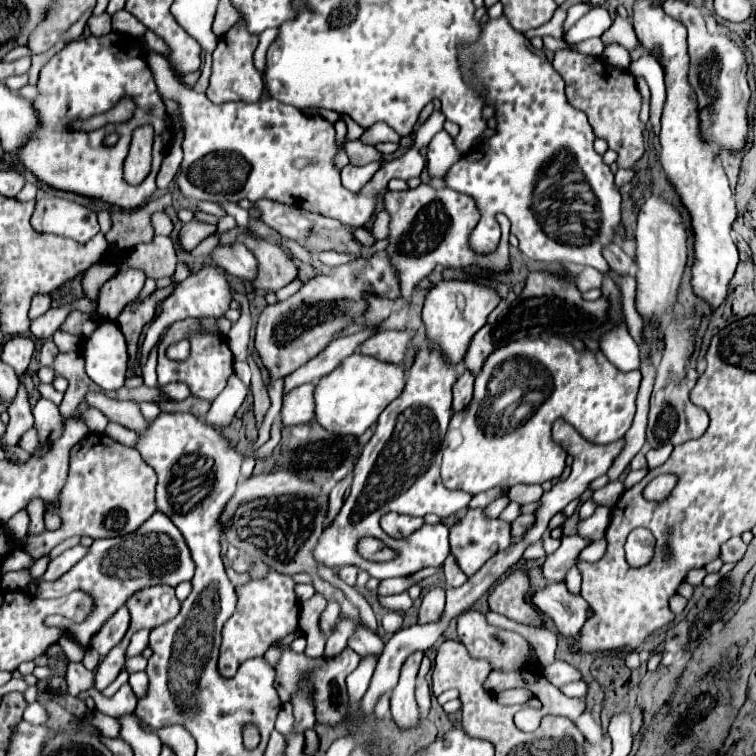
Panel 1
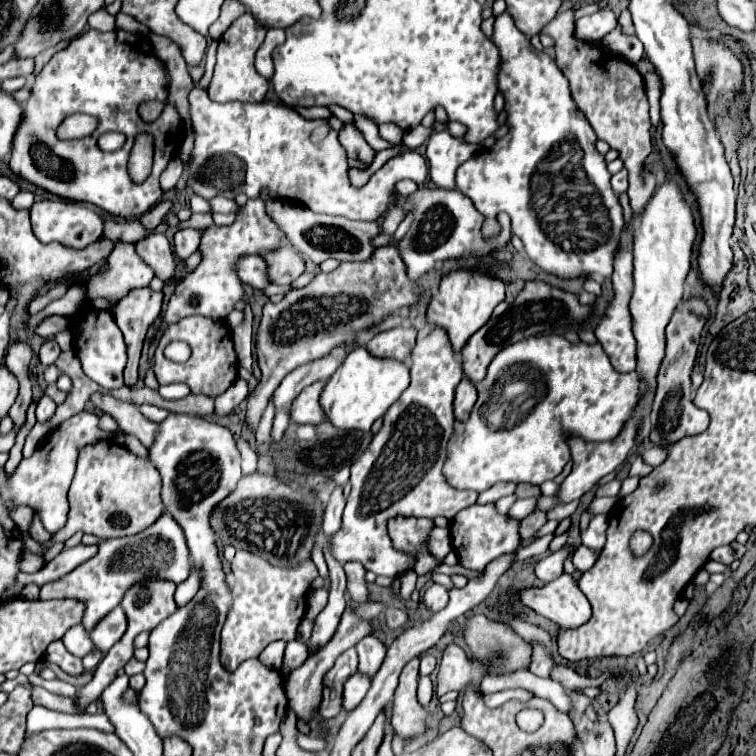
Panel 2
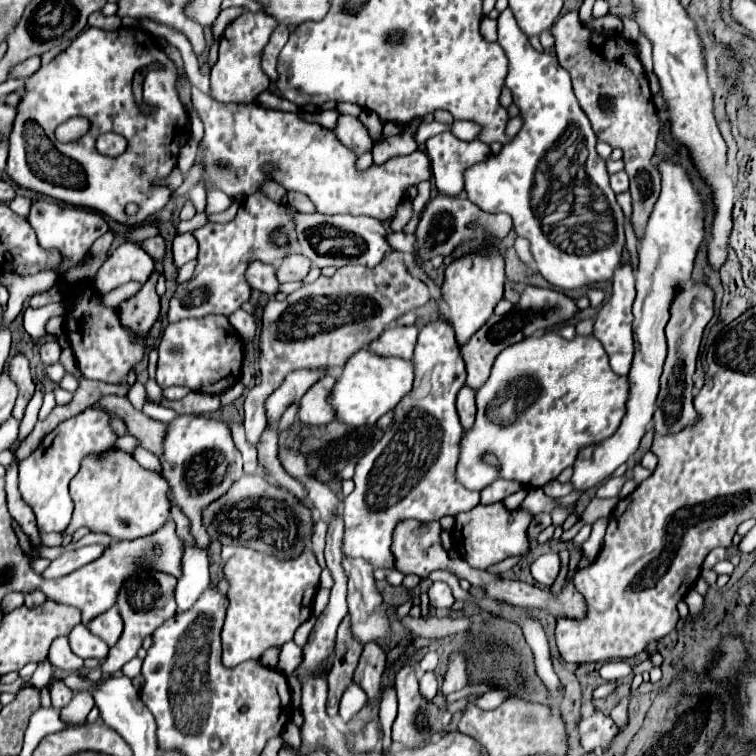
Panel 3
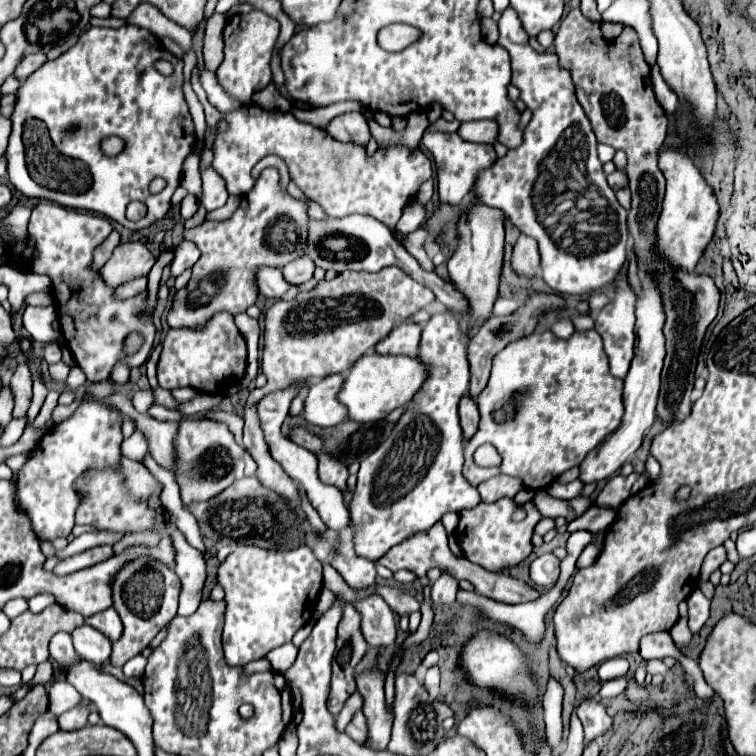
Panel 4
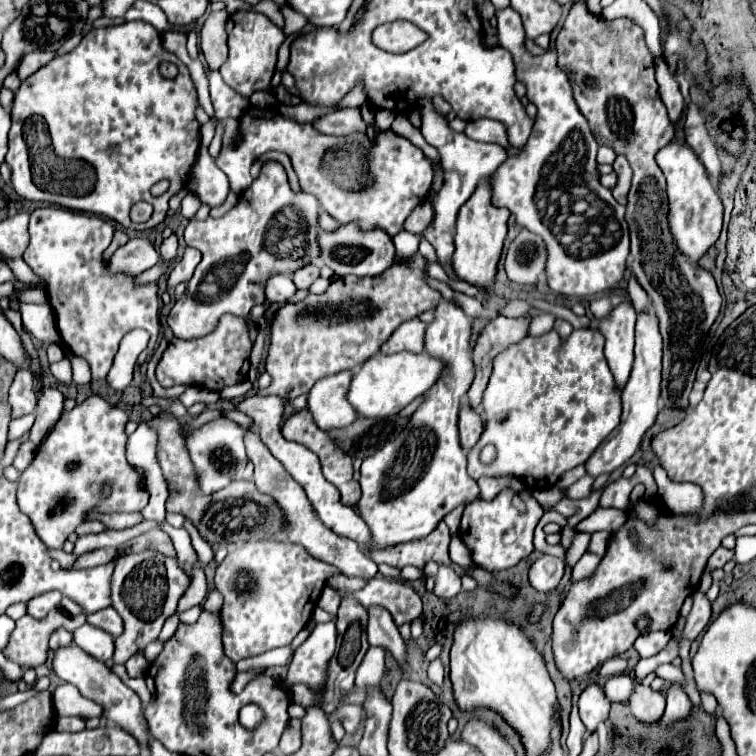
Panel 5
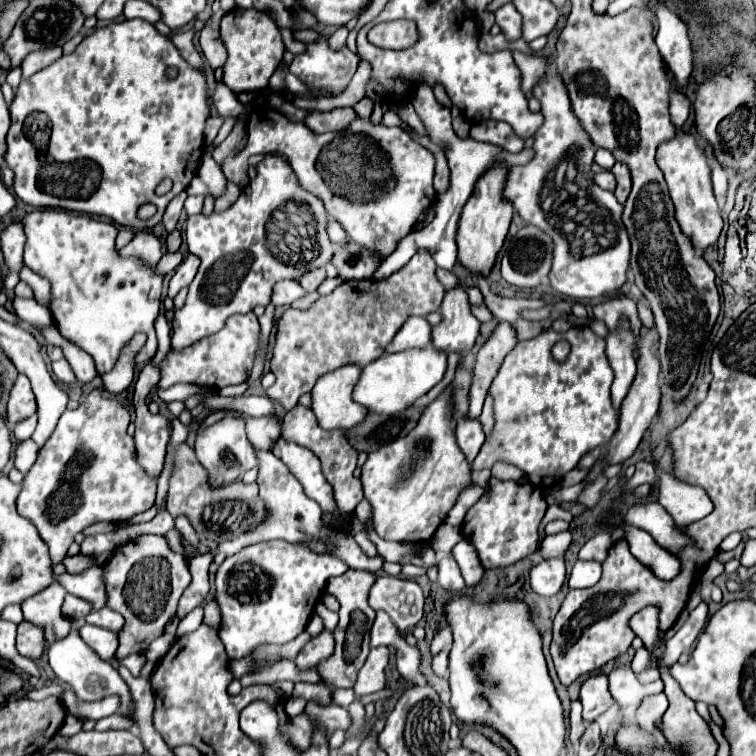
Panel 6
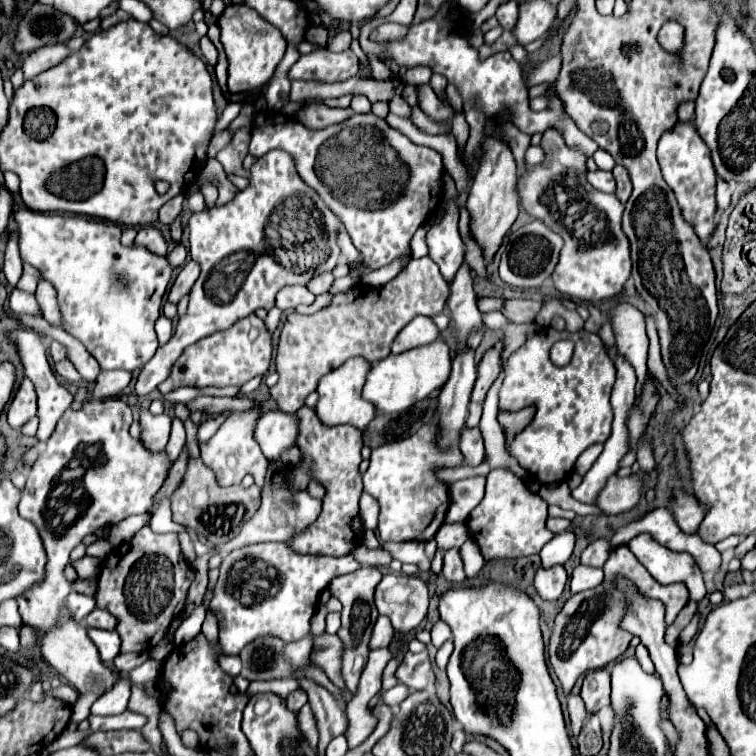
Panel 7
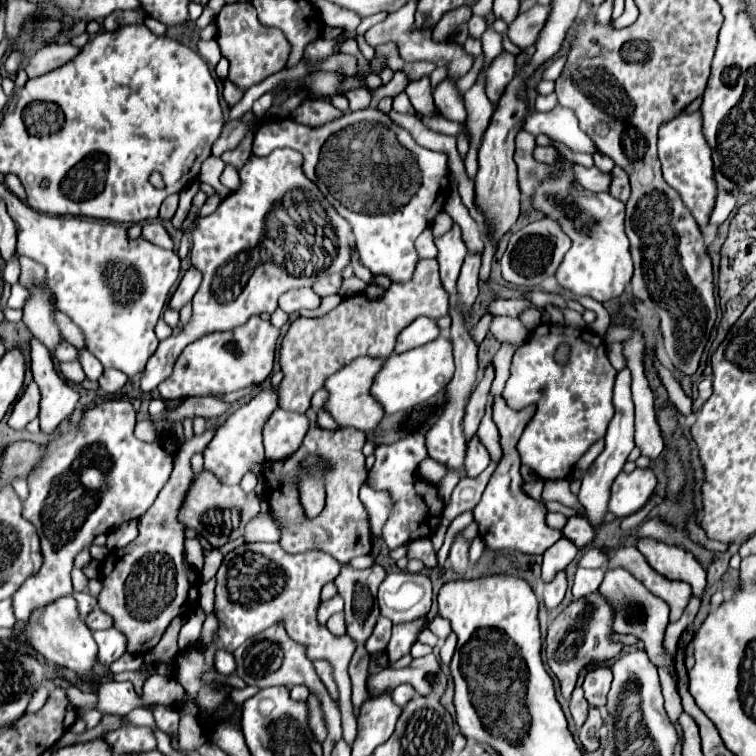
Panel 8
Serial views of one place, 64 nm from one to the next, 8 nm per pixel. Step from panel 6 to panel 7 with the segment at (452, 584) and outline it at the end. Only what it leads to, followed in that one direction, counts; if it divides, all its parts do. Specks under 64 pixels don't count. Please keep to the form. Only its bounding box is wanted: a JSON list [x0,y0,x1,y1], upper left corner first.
[442,548,466,584]

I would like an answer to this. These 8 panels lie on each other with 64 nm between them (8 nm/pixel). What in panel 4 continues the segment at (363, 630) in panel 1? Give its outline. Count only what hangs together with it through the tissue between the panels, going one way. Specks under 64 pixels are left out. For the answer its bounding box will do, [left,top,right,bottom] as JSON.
[356,672,392,750]

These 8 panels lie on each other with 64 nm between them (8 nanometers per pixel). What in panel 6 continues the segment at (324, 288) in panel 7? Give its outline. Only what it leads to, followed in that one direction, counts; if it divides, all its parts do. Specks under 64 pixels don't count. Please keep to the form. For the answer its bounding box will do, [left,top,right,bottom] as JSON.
[300,268,326,292]

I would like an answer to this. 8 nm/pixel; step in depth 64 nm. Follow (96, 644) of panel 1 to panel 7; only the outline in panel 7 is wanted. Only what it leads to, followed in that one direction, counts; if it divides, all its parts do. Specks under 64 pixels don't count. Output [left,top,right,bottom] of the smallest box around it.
[84,608,116,630]

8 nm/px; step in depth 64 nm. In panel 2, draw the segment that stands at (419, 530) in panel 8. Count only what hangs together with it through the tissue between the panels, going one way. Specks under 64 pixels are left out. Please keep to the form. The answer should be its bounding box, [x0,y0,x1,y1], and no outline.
[332,326,478,576]

